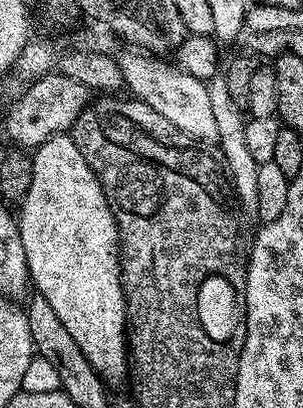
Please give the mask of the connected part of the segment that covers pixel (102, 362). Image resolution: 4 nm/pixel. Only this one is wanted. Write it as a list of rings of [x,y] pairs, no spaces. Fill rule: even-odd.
[[[70,133],[52,135],[32,153],[32,183],[17,210],[18,234],[24,247],[26,266],[37,296],[48,299],[56,319],[64,323],[68,335],[76,339],[80,351],[103,378],[122,377],[128,365],[128,310],[126,290],[122,287],[120,264],[120,227],[100,200],[98,188],[103,182],[94,174]]]

